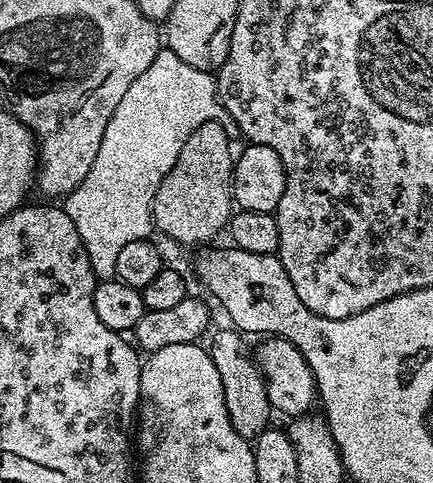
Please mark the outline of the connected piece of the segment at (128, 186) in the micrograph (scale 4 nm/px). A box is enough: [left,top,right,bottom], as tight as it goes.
[62,48,237,281]

